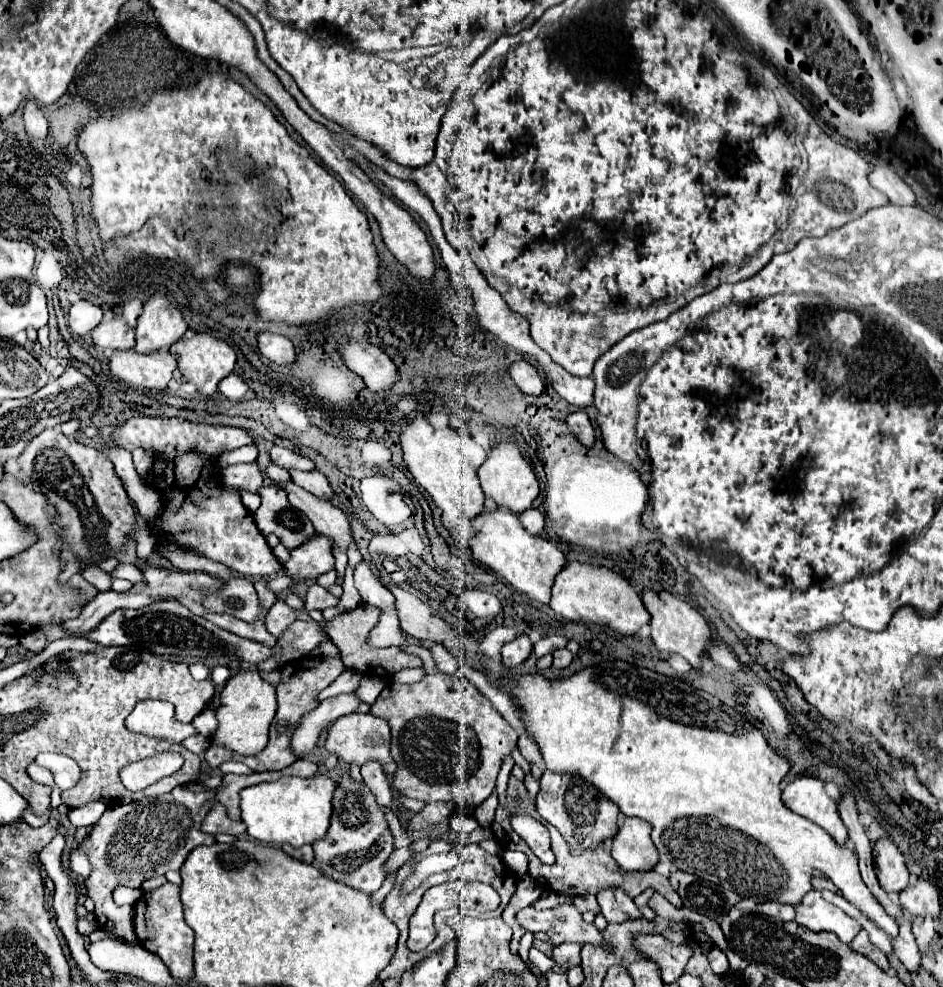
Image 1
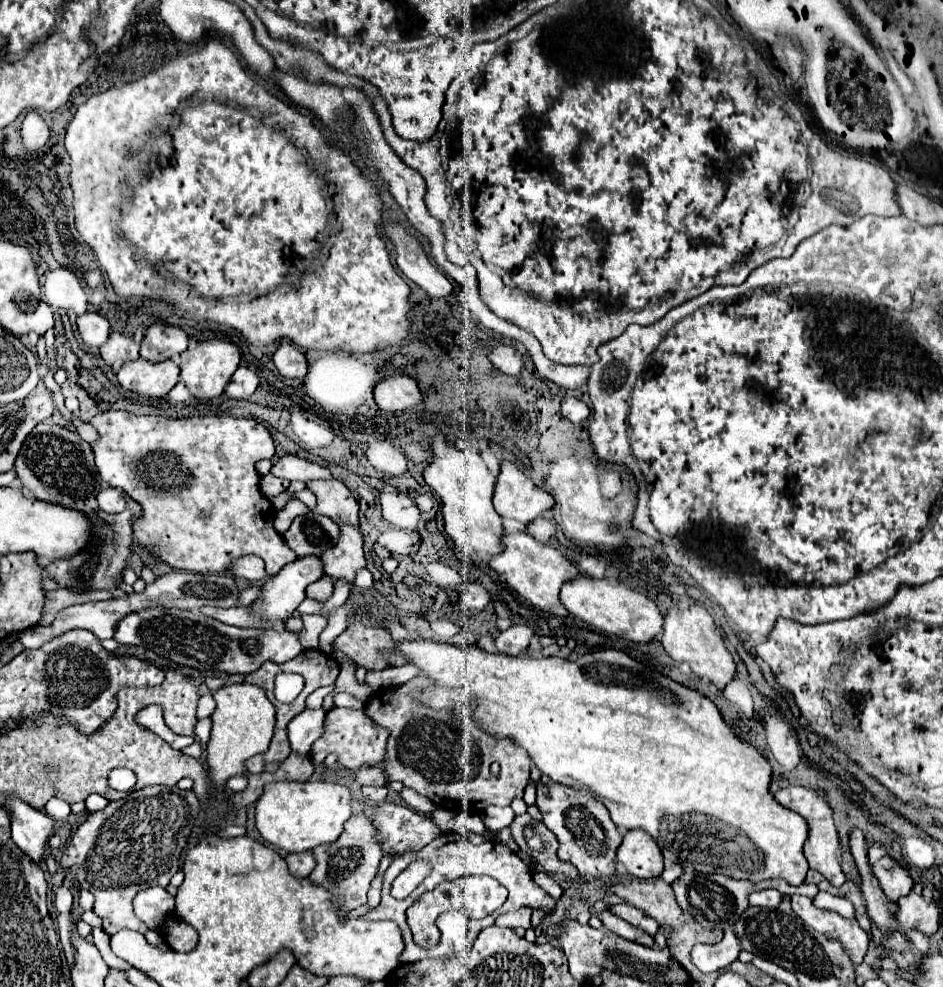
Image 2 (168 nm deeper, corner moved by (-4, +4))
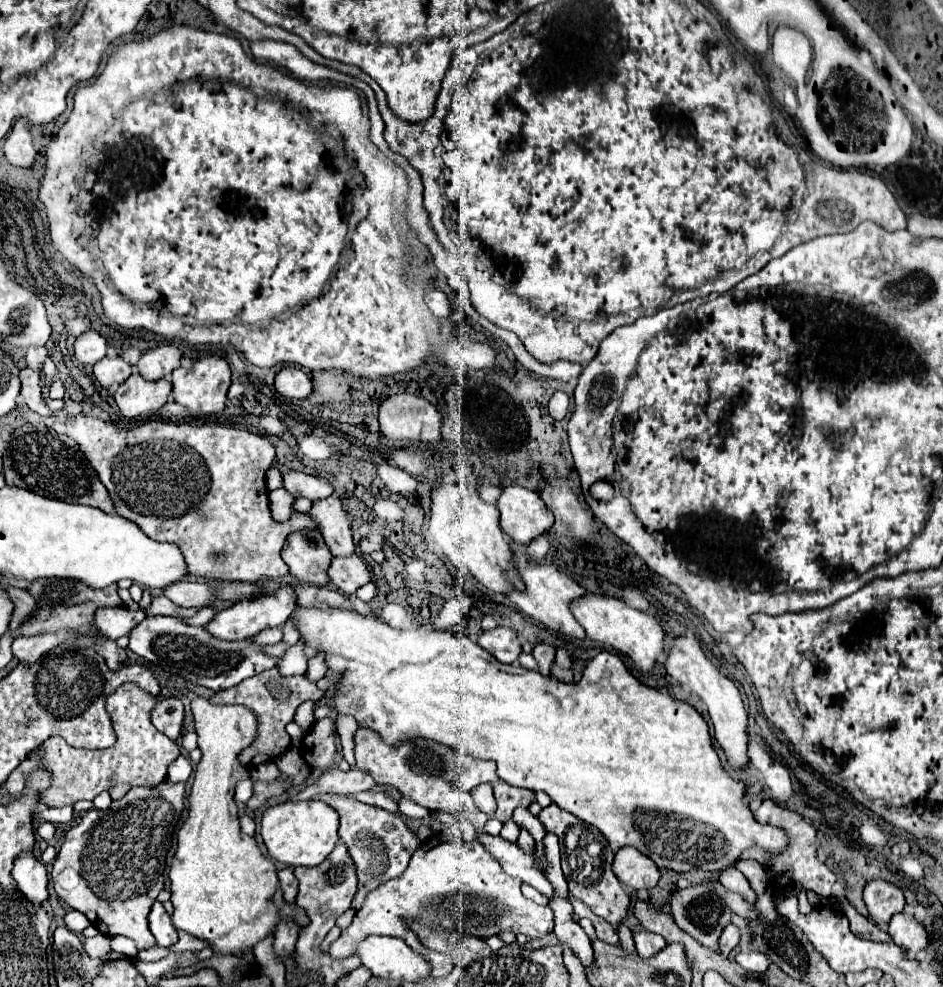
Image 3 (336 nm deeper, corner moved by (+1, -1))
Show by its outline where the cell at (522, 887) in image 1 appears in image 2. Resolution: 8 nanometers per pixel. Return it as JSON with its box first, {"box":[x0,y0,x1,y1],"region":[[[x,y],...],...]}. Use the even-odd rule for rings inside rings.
{"box":[499,909,531,929],"region":[[[519,909],[515,913],[505,913],[499,919],[501,919],[503,927],[523,927],[523,929],[531,927],[531,911],[529,909]]]}

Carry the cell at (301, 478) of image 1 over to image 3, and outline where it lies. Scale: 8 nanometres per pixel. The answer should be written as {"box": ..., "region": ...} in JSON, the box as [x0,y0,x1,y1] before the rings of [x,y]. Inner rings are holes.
{"box":[310,496,356,556],"region":[[[338,496],[318,500],[310,508],[310,518],[318,524],[332,556],[350,556],[356,546],[352,542],[352,520]]]}

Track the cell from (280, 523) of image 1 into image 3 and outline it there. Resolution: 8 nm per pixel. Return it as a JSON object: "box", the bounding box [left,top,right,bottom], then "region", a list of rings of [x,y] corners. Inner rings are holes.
{"box":[282,528,332,586],"region":[[[318,528],[290,534],[282,548],[282,558],[288,564],[290,574],[300,582],[318,586],[330,582],[326,572],[330,568],[332,554]]]}

